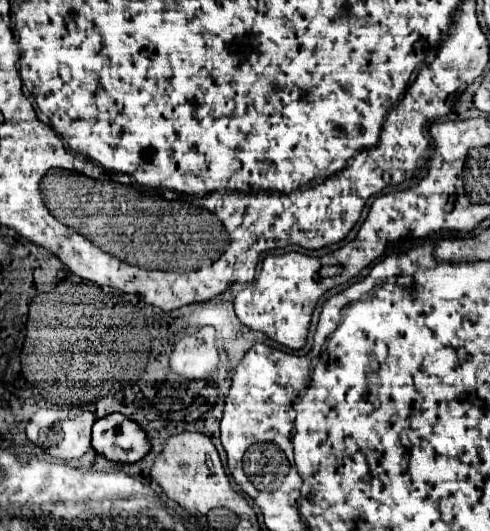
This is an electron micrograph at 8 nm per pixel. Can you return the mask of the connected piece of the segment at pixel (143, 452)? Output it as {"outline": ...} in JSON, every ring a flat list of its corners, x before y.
{"outline":[[112,413,94,423,92,447,110,461,136,463,148,455,150,441,138,423,122,413]]}

